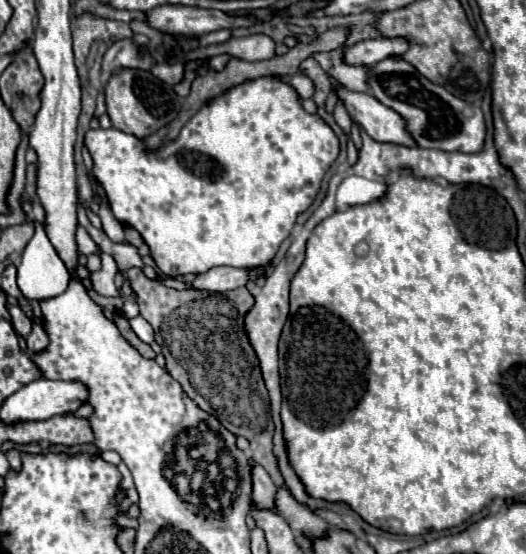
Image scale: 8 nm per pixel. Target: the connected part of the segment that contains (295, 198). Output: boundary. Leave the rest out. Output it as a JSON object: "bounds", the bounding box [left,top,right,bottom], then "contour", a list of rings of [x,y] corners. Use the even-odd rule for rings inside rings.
{"bounds":[86,76,338,276],"contour":[[[264,76],[264,78],[256,78],[256,80],[250,80],[250,82],[244,82],[240,86],[234,86],[230,88],[228,92],[224,92],[222,96],[210,100],[206,106],[202,106],[186,124],[184,128],[180,130],[178,138],[156,148],[156,150],[150,150],[146,148],[144,140],[136,138],[134,134],[126,134],[118,128],[108,128],[108,130],[90,130],[86,134],[86,148],[94,160],[94,176],[96,180],[102,184],[104,192],[106,192],[106,198],[108,198],[108,204],[110,204],[110,210],[112,214],[116,216],[116,220],[120,220],[124,226],[134,226],[140,236],[144,238],[146,244],[150,244],[150,254],[152,258],[156,260],[156,266],[158,270],[164,274],[164,276],[178,276],[178,274],[200,274],[200,272],[206,272],[214,266],[232,266],[232,268],[242,268],[242,270],[252,270],[252,268],[266,268],[270,266],[272,258],[276,256],[280,244],[290,236],[290,230],[294,226],[294,220],[300,212],[304,212],[318,188],[320,188],[320,182],[328,170],[328,166],[336,160],[338,156],[338,138],[334,136],[334,132],[330,130],[330,126],[316,114],[308,114],[300,102],[298,102],[298,94],[292,86],[272,78],[272,76]]]}

